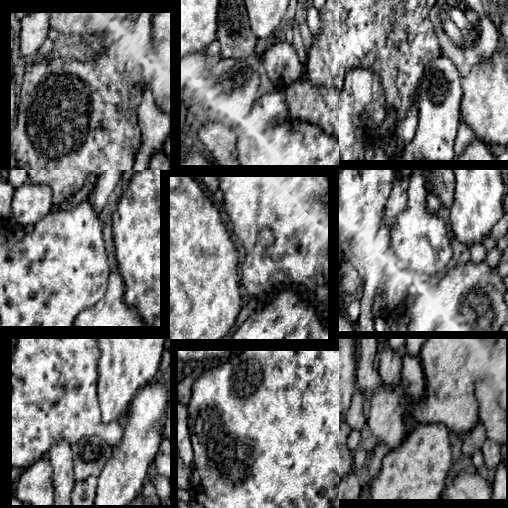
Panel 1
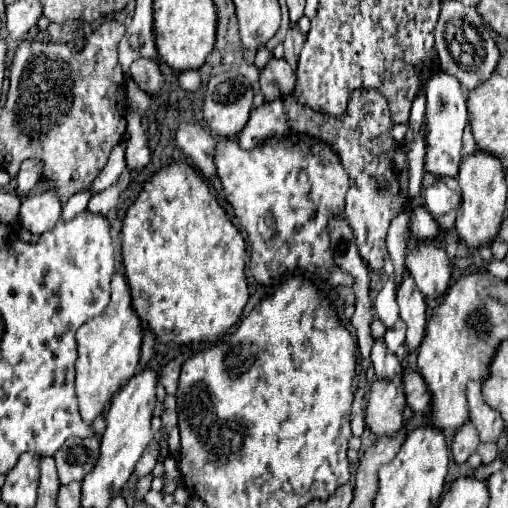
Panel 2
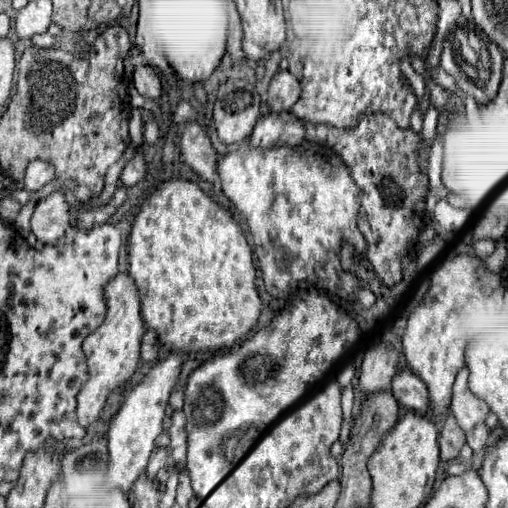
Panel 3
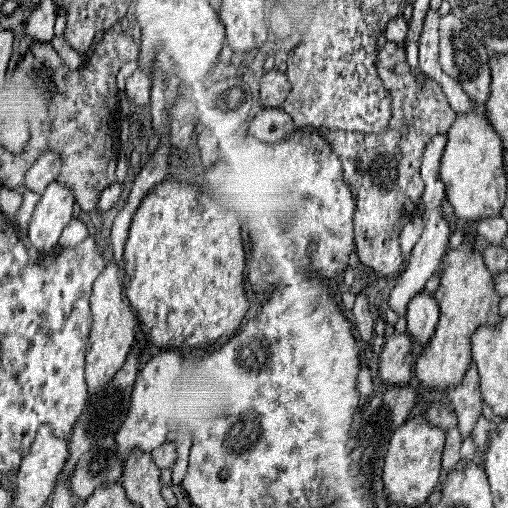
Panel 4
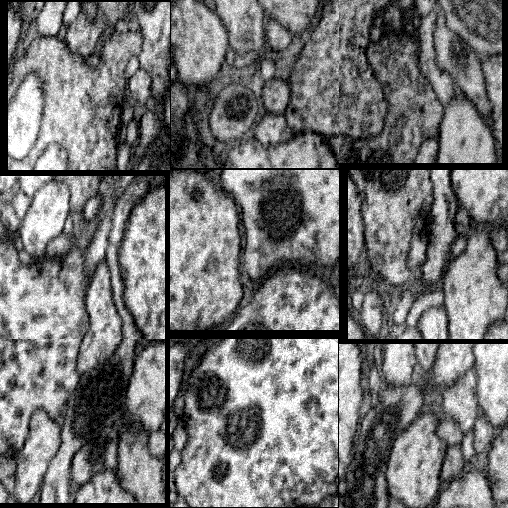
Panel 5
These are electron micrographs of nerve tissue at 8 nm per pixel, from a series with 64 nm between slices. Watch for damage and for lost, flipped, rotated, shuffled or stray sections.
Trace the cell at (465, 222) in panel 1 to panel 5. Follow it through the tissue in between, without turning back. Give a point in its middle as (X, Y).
(482, 178)

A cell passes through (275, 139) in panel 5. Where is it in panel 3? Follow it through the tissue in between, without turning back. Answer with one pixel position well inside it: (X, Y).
(273, 131)

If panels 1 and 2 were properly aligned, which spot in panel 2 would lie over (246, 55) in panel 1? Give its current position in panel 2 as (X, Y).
(239, 64)

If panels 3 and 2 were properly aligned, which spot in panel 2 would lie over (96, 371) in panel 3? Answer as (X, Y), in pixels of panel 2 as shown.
(89, 364)

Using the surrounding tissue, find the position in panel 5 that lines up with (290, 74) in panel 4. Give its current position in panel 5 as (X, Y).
(294, 77)

